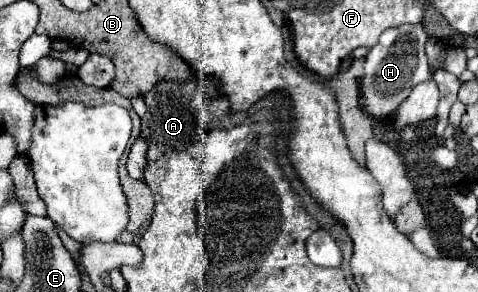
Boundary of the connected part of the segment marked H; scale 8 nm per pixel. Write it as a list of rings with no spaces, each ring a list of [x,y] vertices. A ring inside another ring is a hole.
[[[401,24],[395,28],[389,28],[381,34],[377,46],[373,46],[365,58],[365,76],[361,80],[361,104],[371,116],[387,116],[397,110],[397,106],[409,96],[411,88],[419,82],[425,82],[429,74],[425,44],[429,40],[429,34],[419,24]]]

